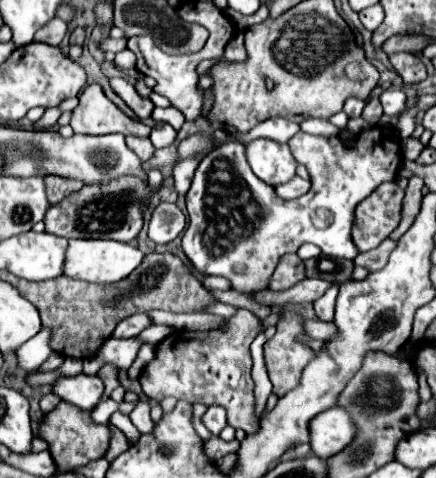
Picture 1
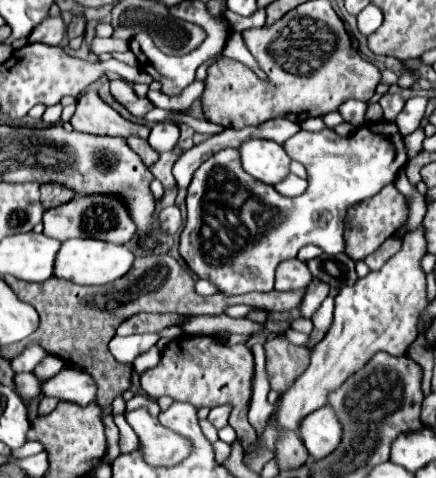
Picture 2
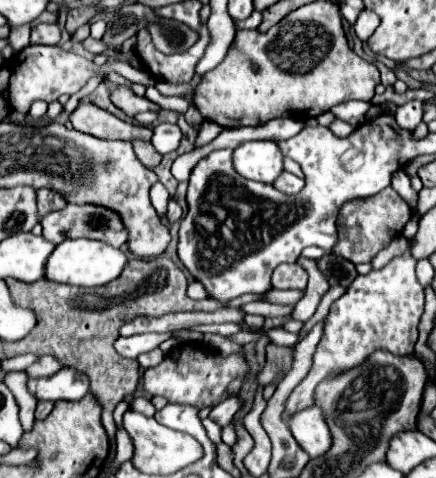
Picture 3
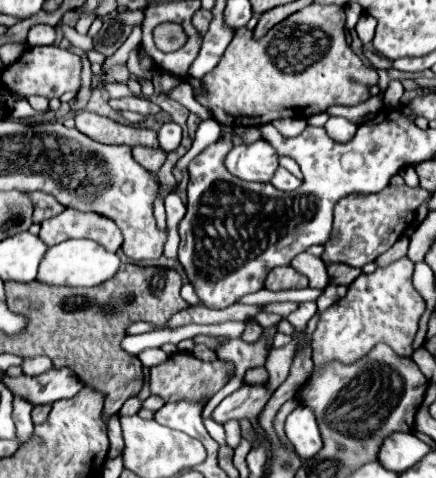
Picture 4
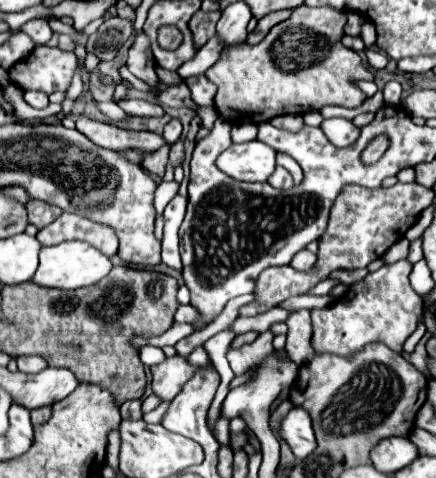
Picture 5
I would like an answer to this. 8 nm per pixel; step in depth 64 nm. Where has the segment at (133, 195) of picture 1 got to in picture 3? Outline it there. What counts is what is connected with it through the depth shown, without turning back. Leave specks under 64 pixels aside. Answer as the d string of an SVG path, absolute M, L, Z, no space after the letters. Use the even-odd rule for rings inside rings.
M68 204L62 210L50 212L46 214L42 220L42 234L44 238L48 238L54 244L60 244L66 238L92 238L92 240L100 240L106 244L112 244L116 248L122 248L128 240L128 228L124 226L120 214L112 208L104 208L104 206L96 206L96 204Z

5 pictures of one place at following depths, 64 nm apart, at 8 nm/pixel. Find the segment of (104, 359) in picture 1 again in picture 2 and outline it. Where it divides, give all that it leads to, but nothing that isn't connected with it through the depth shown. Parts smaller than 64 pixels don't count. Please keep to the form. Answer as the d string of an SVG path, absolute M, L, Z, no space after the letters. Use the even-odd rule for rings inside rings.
M140 334L140 336L126 336L126 338L114 336L108 344L108 350L116 362L130 364L130 362L134 362L134 358L138 354L150 350L156 342L158 342L156 334Z

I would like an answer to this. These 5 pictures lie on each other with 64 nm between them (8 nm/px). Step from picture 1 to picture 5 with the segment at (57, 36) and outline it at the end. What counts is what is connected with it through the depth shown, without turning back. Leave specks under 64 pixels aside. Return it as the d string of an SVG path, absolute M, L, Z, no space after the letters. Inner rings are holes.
M44 18L30 20L30 22L26 22L20 30L26 32L26 34L34 40L36 46L38 46L38 44L46 44L46 42L52 38L52 28L48 26L48 22L46 22Z

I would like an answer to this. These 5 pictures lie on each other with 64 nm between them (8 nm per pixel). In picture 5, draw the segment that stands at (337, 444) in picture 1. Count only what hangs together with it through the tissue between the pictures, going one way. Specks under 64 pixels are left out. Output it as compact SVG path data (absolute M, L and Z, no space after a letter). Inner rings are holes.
M292 408L288 412L288 416L282 420L280 434L290 444L298 460L304 460L306 456L312 454L312 450L316 450L312 420L310 420L310 414L304 412L304 408Z

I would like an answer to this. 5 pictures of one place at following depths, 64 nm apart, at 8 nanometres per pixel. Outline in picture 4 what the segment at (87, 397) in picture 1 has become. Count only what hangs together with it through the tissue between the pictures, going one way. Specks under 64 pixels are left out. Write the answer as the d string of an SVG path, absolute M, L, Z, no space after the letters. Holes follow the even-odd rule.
M54 368L52 372L44 372L40 376L20 376L18 380L8 380L4 376L2 382L14 394L20 392L20 396L30 400L34 406L72 398L84 388L84 382L70 368Z

